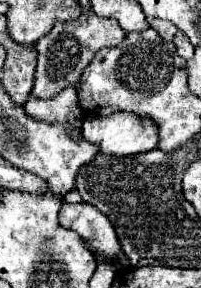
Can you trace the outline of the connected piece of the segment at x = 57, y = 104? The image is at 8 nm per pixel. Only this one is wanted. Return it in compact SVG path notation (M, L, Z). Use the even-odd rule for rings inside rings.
M66 87L62 93L58 93L50 101L30 97L26 101L24 109L28 111L28 115L32 115L32 117L36 117L40 121L70 123L70 125L76 127L76 131L80 129L80 125L84 121L84 111L78 105L78 97L76 97L74 87Z

